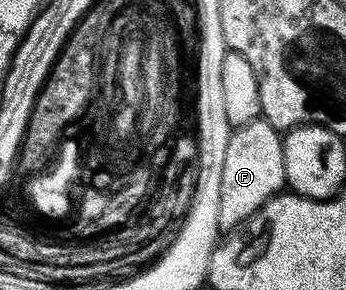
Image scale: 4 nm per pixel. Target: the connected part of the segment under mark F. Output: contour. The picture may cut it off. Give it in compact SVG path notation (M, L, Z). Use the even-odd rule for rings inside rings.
M257 118L233 127L230 142L226 142L226 159L222 165L222 198L218 202L221 225L236 226L247 221L271 196L285 187L283 149L281 129L270 126L266 119Z

